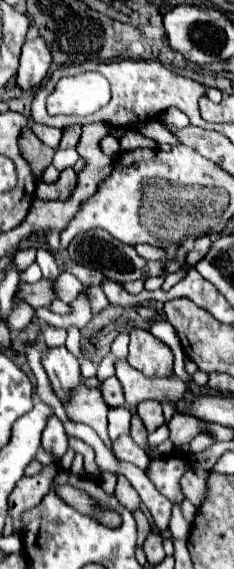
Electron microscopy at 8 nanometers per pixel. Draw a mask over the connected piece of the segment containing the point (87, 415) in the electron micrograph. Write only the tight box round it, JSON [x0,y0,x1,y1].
[66,384,112,449]

